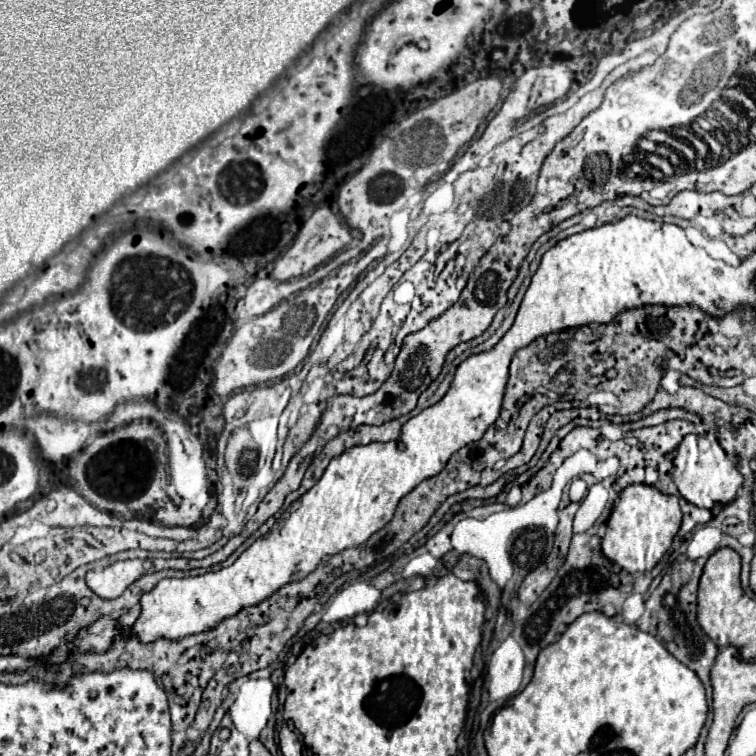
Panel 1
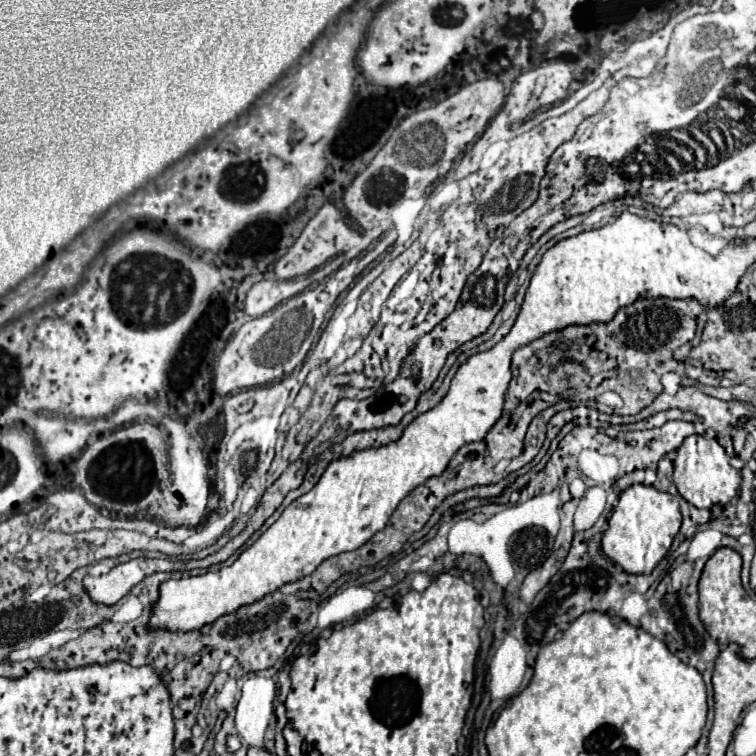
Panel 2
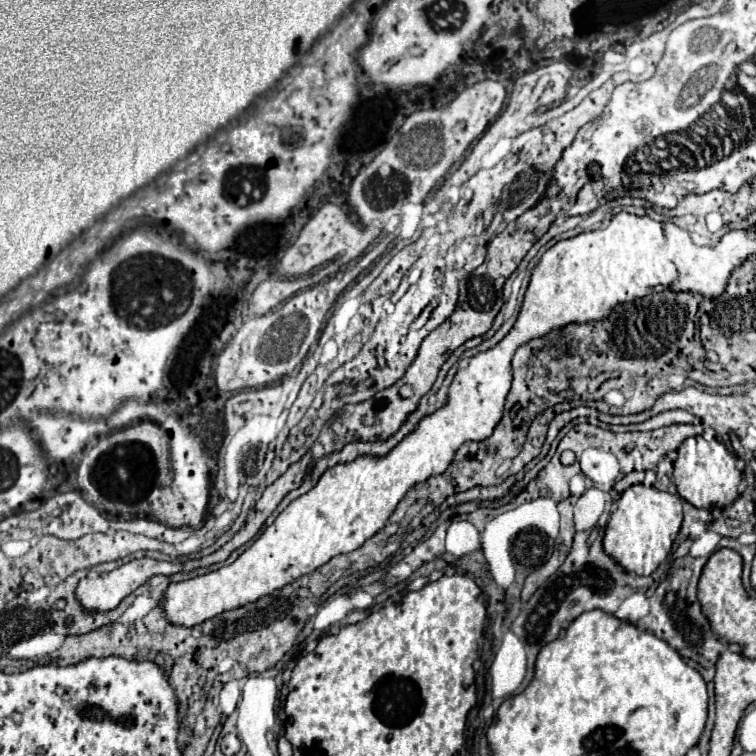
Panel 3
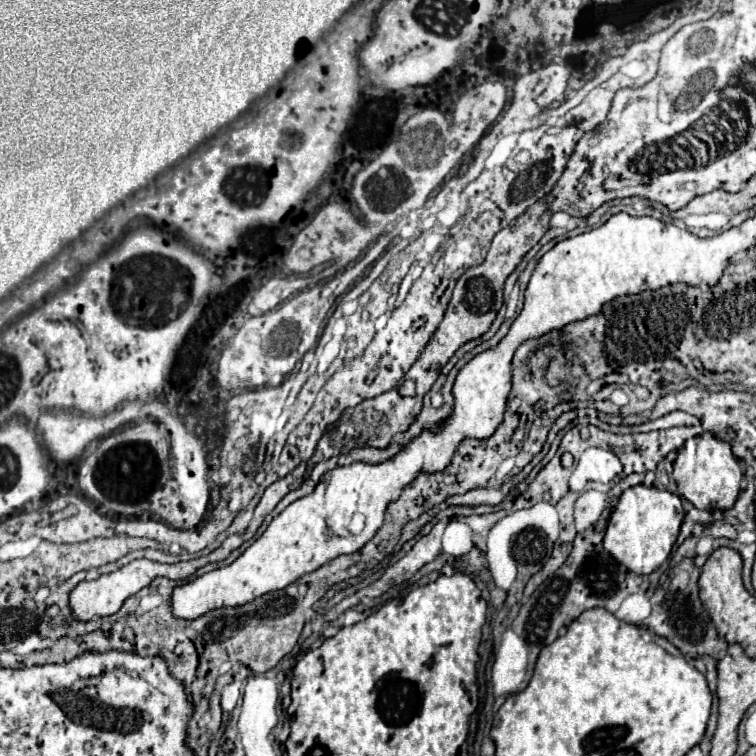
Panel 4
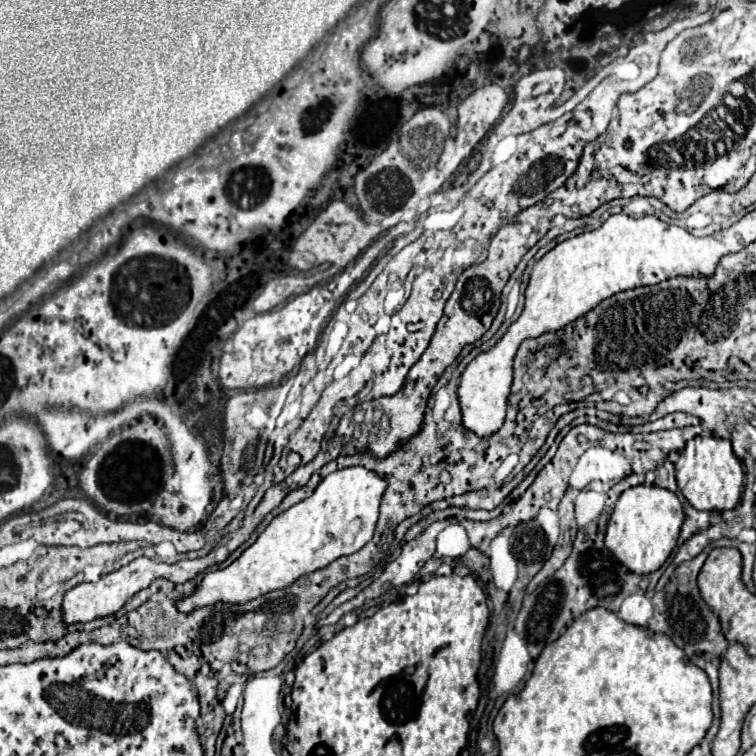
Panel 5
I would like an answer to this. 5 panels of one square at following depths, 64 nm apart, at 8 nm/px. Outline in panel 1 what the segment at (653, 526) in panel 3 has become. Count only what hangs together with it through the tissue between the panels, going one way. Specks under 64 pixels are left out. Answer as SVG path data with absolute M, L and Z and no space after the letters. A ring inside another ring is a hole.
M632 484L620 492L614 510L606 522L602 552L604 556L608 556L608 560L612 560L630 574L652 570L672 546L672 538L676 536L680 524L682 512L678 496L662 494L660 490L648 484Z

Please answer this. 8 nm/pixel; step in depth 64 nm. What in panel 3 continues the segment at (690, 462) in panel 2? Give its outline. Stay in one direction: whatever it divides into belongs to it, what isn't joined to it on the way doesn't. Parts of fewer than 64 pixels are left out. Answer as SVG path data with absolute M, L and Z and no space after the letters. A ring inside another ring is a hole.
M702 436L684 440L674 462L674 484L678 494L696 508L724 508L732 504L738 498L738 486L742 482L742 472L734 462L736 458L718 440L704 440Z

